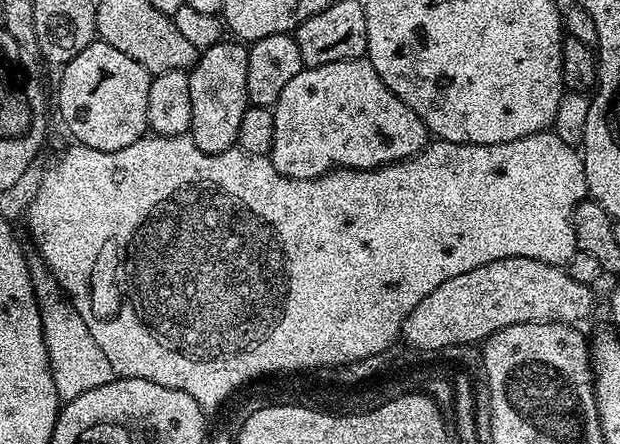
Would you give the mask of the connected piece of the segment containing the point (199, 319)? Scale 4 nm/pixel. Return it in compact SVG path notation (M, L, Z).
M552 130L540 131L534 135L528 135L515 141L506 143L496 143L495 145L479 145L478 143L447 143L444 141L430 142L429 146L424 147L417 155L412 155L410 159L402 159L399 163L386 163L384 167L374 167L371 171L352 171L350 167L334 169L320 175L314 179L292 179L286 175L280 175L275 169L272 158L264 155L248 155L240 147L234 145L227 148L218 155L208 155L195 145L193 140L180 135L154 135L150 134L144 139L135 141L135 145L127 145L127 149L118 151L96 151L90 147L72 145L45 172L41 175L41 184L37 187L37 192L33 195L33 200L29 203L29 235L33 238L33 243L37 246L40 262L48 267L60 287L65 288L65 294L79 309L79 317L87 324L87 329L91 329L91 337L99 344L99 349L103 349L103 354L107 356L107 361L111 361L111 369L114 376L122 379L142 379L143 381L155 381L155 385L167 385L167 389L179 389L187 393L201 407L217 403L217 398L225 395L225 390L233 387L235 381L247 378L251 372L258 371L261 367L271 365L297 365L300 372L304 372L309 367L327 367L334 369L343 366L345 363L359 361L361 358L371 357L373 354L382 354L384 350L394 346L401 335L401 327L407 321L411 309L431 293L431 289L439 289L443 281L451 281L451 277L459 277L459 273L471 273L471 269L479 269L479 265L487 265L491 261L499 261L507 257L531 257L535 261L543 261L550 265L568 264L570 257L577 252L577 242L575 241L575 229L573 228L573 211L577 204L588 196L589 186L585 180L585 161L582 152L576 146L561 141Z

